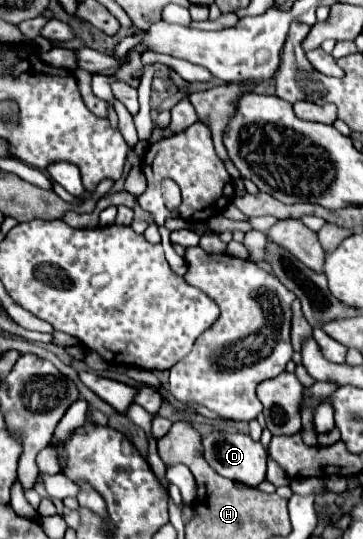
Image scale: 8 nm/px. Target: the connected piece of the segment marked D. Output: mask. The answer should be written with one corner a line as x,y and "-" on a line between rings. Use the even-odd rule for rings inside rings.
211,431
209,435
203,435
203,455
207,463
223,477
243,481
251,487
259,485
265,479
265,467
267,467
267,451
259,441
253,441
245,433
229,433
229,431

